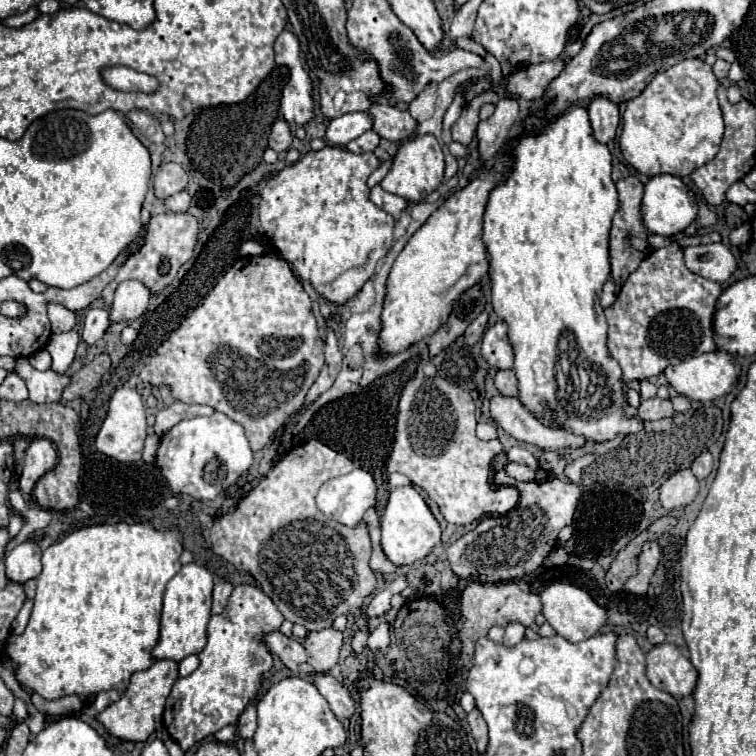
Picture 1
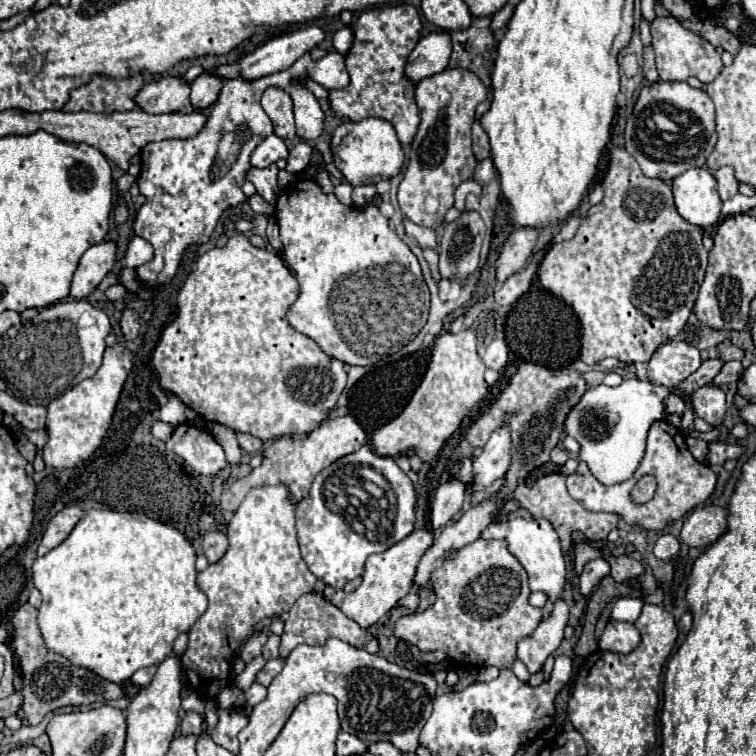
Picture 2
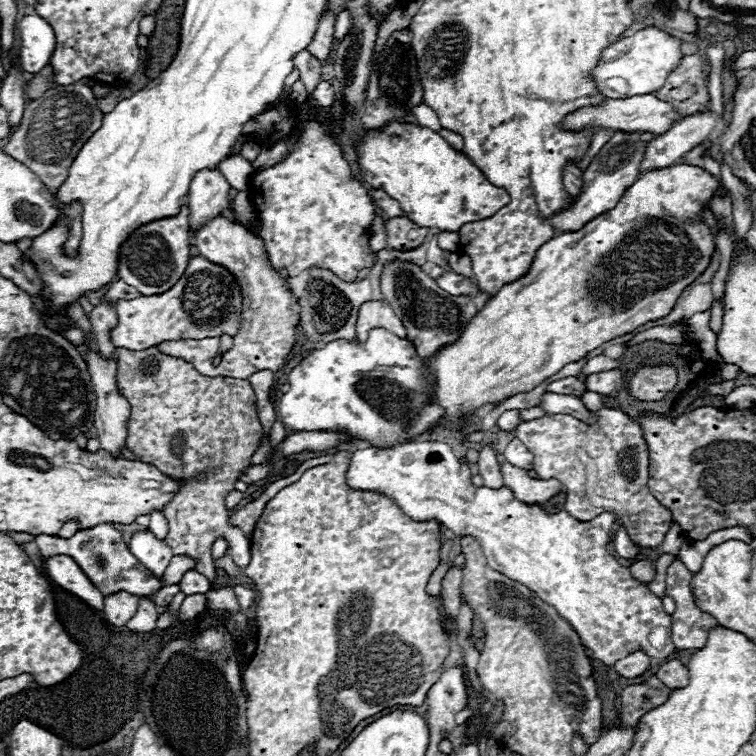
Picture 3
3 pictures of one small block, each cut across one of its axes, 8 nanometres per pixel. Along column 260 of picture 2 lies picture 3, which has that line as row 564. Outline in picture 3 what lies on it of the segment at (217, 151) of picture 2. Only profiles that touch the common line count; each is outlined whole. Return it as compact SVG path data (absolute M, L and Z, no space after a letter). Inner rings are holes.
M98 524L94 528L88 530L78 530L72 538L60 538L60 536L48 536L48 534L38 534L34 536L34 542L40 548L40 554L44 558L50 556L70 556L76 560L76 564L82 568L82 572L88 576L88 580L106 596L106 594L116 594L118 590L126 590L126 592L140 592L142 596L150 596L154 592L160 590L162 582L160 578L152 578L150 572L130 554L128 544L122 536L122 532L118 532L112 524ZM96 556L104 556L106 558L106 568L100 568L96 564Z

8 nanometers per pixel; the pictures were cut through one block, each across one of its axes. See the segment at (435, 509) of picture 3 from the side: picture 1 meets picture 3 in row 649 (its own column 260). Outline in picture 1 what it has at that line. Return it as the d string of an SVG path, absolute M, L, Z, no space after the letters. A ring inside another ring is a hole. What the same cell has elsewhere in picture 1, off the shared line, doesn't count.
M252 584L236 586L232 590L232 596L230 596L226 608L220 614L214 614L210 618L210 622L208 622L208 642L206 642L204 650L198 654L200 666L190 676L176 680L176 684L174 684L170 696L168 696L164 716L162 716L166 730L180 744L180 748L184 752L190 750L194 744L198 744L200 740L218 732L220 728L224 728L228 724L234 724L238 720L240 712L254 698L262 674L266 674L274 668L272 652L266 648L262 638L270 632L276 632L282 622L284 622L284 618L282 618L280 610L276 608L276 604L270 600L270 596L264 594L264 590L260 586L252 586Z

